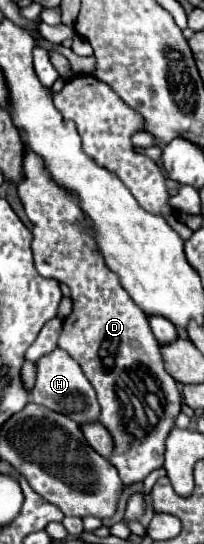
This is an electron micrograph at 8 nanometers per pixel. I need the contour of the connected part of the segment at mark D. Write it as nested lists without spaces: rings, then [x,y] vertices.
[[[26,149],[22,163],[24,179],[20,179],[18,183],[18,197],[26,209],[28,219],[34,225],[32,249],[34,249],[36,269],[40,275],[54,277],[72,289],[74,305],[72,313],[64,319],[64,329],[58,347],[68,351],[70,357],[78,361],[84,375],[94,385],[102,407],[100,423],[114,437],[114,453],[110,457],[110,463],[118,469],[122,483],[128,487],[132,483],[142,481],[150,471],[162,467],[164,441],[168,439],[168,433],[172,431],[174,421],[182,411],[182,393],[178,389],[178,383],[164,369],[160,343],[150,329],[146,313],[132,301],[132,297],[128,297],[128,293],[124,293],[120,279],[116,277],[116,273],[108,269],[106,261],[100,257],[100,249],[96,249],[96,229],[92,221],[88,221],[86,213],[80,211],[80,199],[76,197],[76,193],[58,187],[50,179],[50,173],[46,171],[48,169],[44,167],[42,157]]]

